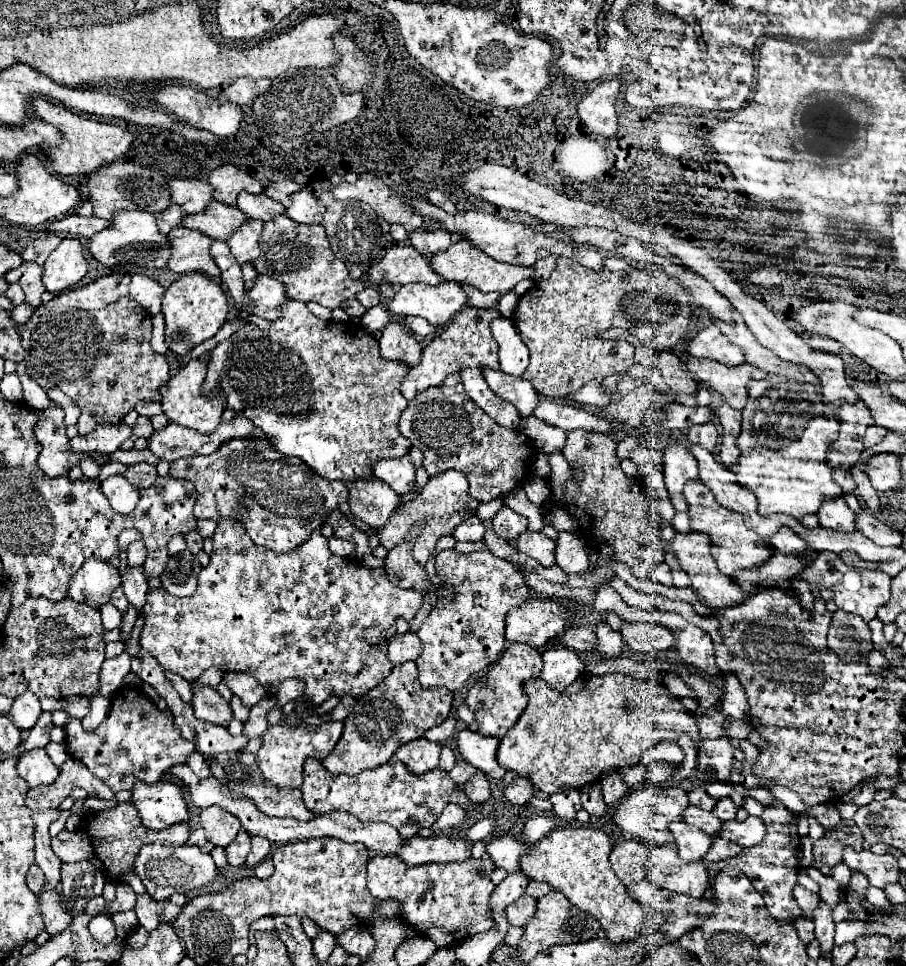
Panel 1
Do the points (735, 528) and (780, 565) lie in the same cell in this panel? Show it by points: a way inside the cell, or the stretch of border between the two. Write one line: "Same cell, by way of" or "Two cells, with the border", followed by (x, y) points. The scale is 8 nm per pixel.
Two cells, with the border (731, 577), (734, 576), (737, 572), (740, 572), (741, 570), (748, 570), (754, 567), (763, 566), (763, 564), (766, 564), (771, 559), (773, 551)

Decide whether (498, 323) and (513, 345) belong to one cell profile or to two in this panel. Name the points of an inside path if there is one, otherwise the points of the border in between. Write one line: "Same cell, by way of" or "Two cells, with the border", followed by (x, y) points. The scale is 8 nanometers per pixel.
Same cell, by way of (506, 334)

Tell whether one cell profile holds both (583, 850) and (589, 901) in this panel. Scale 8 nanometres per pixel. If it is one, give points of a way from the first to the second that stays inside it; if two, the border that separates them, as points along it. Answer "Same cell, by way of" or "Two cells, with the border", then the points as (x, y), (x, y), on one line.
Same cell, by way of (578, 878), (585, 901)

